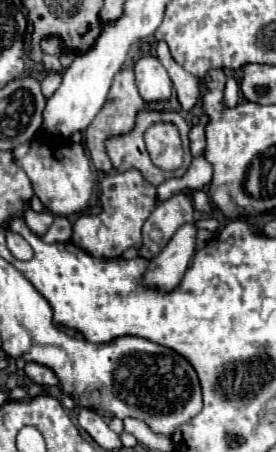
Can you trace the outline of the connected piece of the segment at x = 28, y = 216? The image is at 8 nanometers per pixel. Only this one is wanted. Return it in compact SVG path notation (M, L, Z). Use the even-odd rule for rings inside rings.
M27 209L25 211L25 221L27 221L27 225L29 225L29 229L35 233L35 235L45 235L45 231L51 227L51 223L53 223L53 215L51 213L47 213L47 211L43 211L43 213L33 213L31 209Z

